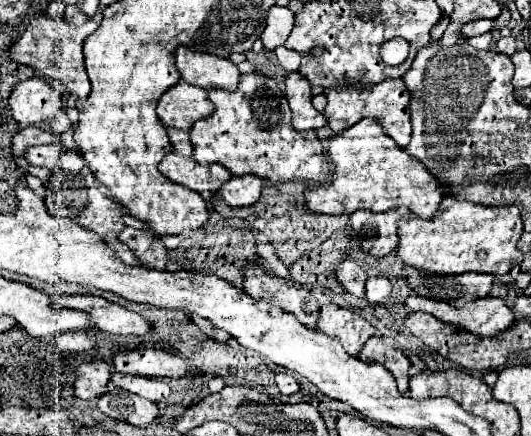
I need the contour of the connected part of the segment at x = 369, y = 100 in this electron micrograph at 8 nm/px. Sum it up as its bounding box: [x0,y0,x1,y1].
[325,79,411,147]

